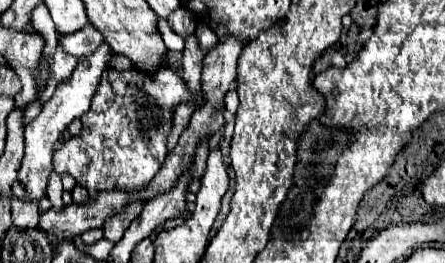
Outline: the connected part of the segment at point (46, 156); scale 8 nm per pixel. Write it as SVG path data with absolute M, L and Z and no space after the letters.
M101 43L95 53L79 57L71 79L67 79L67 83L59 83L59 87L55 89L53 97L43 103L41 113L31 123L25 125L25 157L23 157L21 169L19 169L19 181L27 189L27 197L25 199L39 201L45 195L47 177L53 171L53 165L51 165L53 145L55 145L55 141L59 141L59 135L63 133L63 129L75 117L81 117L83 113L89 111L91 99L93 99L93 95L95 95L95 91L99 87L99 79L101 79L103 71L109 69L109 61L113 57L115 57L115 53L111 51L111 47L107 47L107 43Z

